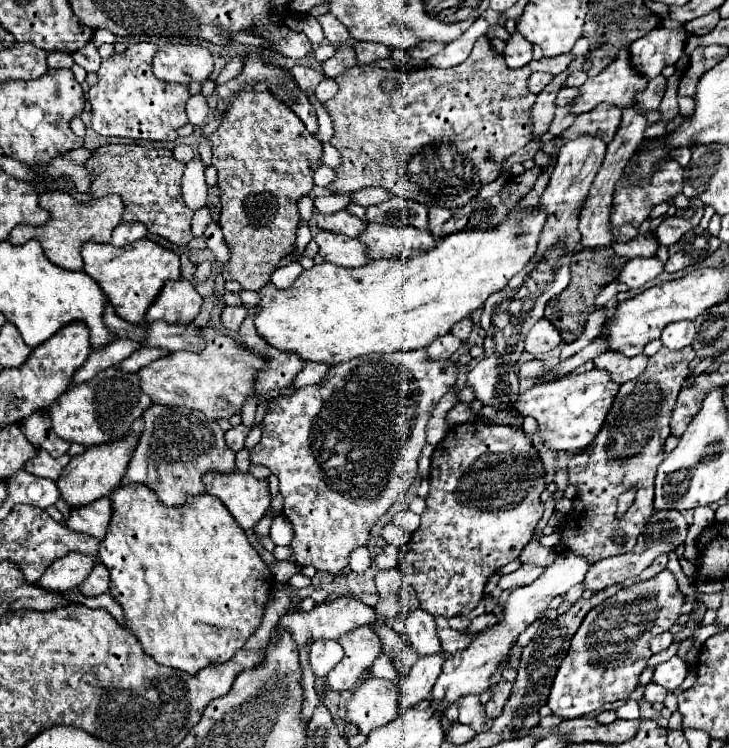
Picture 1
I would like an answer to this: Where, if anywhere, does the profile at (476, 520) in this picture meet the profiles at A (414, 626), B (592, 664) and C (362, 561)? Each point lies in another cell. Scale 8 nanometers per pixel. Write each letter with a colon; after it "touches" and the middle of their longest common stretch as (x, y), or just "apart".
A: touches (425, 610)
B: apart
C: apart

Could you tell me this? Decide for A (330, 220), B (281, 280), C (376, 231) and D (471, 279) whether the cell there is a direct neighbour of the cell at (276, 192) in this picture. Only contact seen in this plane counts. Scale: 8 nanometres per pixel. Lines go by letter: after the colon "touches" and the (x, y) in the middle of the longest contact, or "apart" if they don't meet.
A: apart
B: touches (271, 275)
C: apart
D: touches (263, 286)

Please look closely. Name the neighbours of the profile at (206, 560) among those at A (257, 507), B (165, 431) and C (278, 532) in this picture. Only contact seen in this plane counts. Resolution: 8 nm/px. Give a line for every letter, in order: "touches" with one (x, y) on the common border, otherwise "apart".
A: touches (226, 509)
B: touches (157, 494)
C: apart

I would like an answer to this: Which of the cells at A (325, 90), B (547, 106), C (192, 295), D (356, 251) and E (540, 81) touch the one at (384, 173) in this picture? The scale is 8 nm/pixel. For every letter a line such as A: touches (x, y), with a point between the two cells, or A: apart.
A: touches (336, 92)
B: touches (530, 116)
C: apart
D: apart
E: touches (527, 87)

